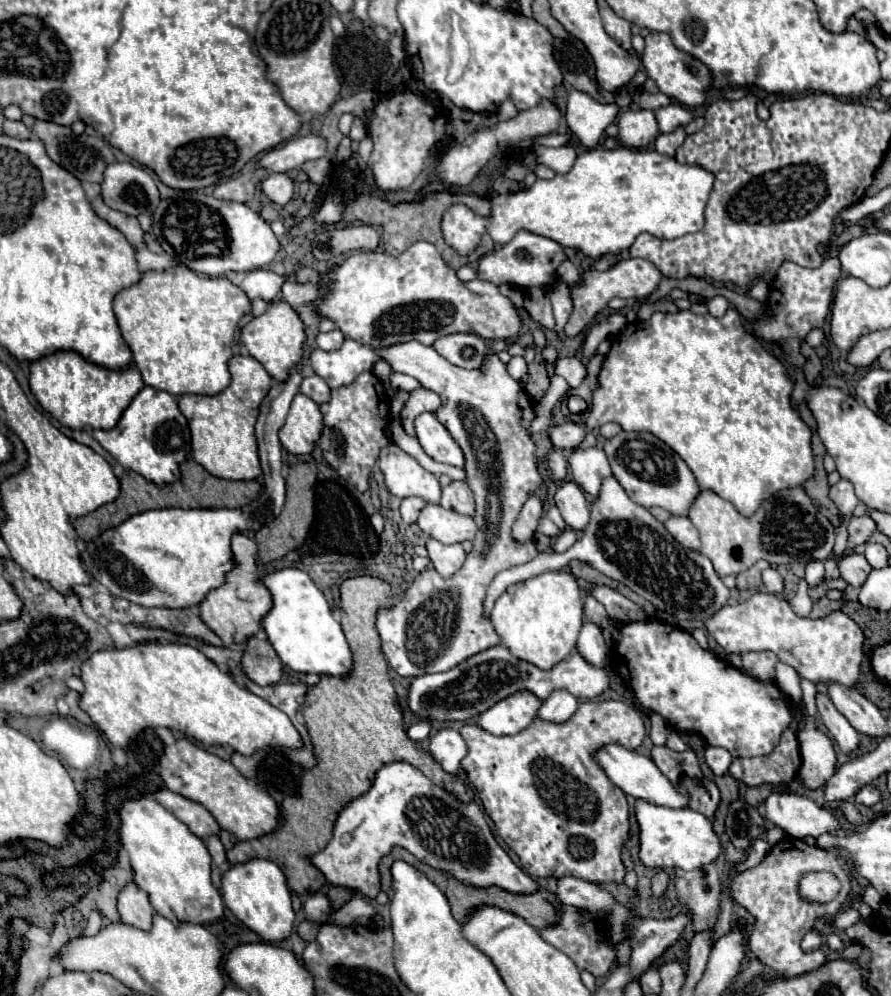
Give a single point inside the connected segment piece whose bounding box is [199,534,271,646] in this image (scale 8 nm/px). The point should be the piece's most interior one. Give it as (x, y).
(234, 611)

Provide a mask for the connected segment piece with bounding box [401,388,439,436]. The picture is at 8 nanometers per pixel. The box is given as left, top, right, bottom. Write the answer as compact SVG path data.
M419 388L419 390L413 390L411 392L411 398L407 400L405 408L401 410L401 424L405 428L405 432L409 436L415 436L415 426L413 426L413 420L423 414L423 412L429 412L429 408L435 408L439 404L439 396L427 388Z

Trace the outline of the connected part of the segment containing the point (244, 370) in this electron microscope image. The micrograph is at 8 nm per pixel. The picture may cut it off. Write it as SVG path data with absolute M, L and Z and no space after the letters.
M237 354L229 360L231 384L217 396L185 394L179 398L179 410L189 420L193 458L217 478L225 480L255 480L259 478L261 464L255 442L255 422L259 406L273 386L273 378L267 374L261 362L251 356Z

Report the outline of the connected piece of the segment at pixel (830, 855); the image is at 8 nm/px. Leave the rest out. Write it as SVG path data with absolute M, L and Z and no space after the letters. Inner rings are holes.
M783 838L779 844L771 848L765 860L751 870L745 870L735 876L735 902L747 908L749 914L755 916L755 928L749 936L749 948L753 954L767 966L771 966L779 976L793 978L805 972L817 970L825 962L825 954L815 950L805 954L801 950L801 938L813 928L815 920L823 916L835 916L839 906L847 902L851 892L851 876L849 870L843 870L843 864L831 850L823 850L819 846L809 846L799 838ZM809 872L831 872L841 878L841 892L827 904L803 900L799 894L799 880Z

